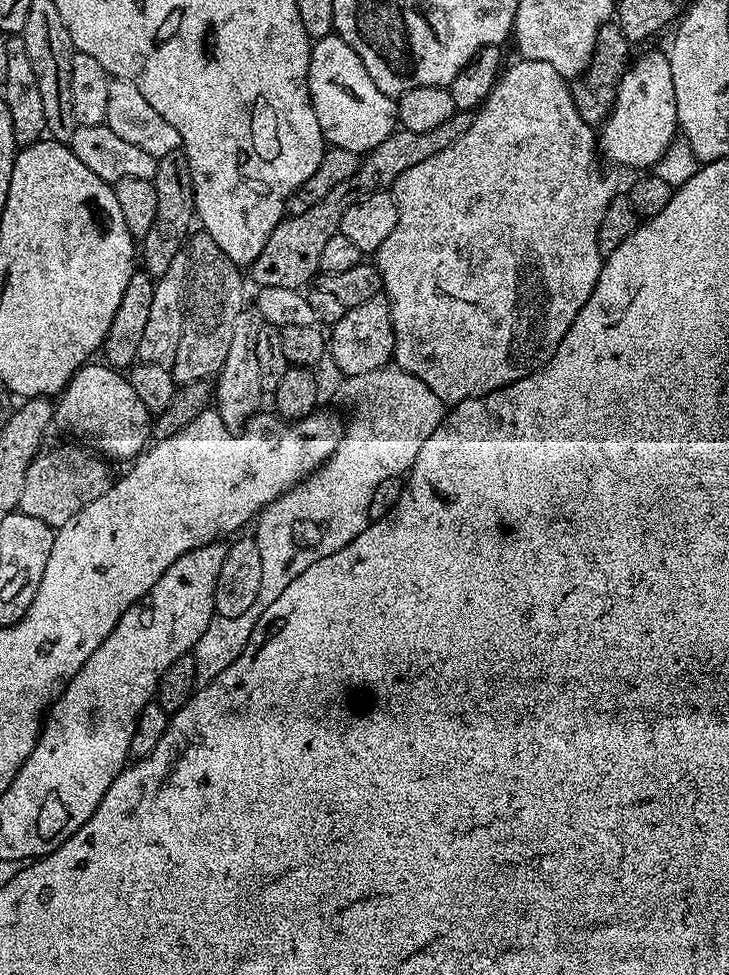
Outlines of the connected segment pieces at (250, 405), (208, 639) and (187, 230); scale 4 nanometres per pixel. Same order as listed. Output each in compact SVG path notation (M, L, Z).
M245 307L243 312L234 318L234 335L230 338L230 351L226 362L221 366L214 380L214 410L222 418L227 428L239 430L250 417L261 411L260 399L265 399L262 381L258 378L257 343L258 330L265 326L264 319L255 307Z
M385 366L378 370L370 370L370 374L358 374L347 377L343 381L344 396L348 404L353 408L352 417L346 420L346 427L343 429L338 446L334 454L320 468L317 468L311 476L295 484L291 490L282 493L272 504L267 504L263 512L254 521L254 539L258 546L258 555L262 557L262 586L258 586L258 598L254 598L254 606L238 614L238 618L226 618L215 615L212 617L210 626L198 638L195 648L190 655L196 660L196 679L200 682L207 682L218 678L226 666L230 666L242 654L262 610L306 570L306 566L314 566L318 558L326 558L342 546L346 546L362 530L366 530L370 523L370 494L374 494L378 482L385 478L403 477L411 469L412 463L418 458L418 450L422 450L422 442L438 430L446 415L446 405L426 382L422 382L414 374L395 366Z
M183 150L157 159L154 183L158 194L158 214L154 218L154 226L150 226L150 234L142 238L142 268L149 276L158 278L166 274L170 262L174 262L174 254L182 251L194 228L196 203L192 189L192 171Z

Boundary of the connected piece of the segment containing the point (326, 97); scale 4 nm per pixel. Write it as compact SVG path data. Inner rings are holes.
M335 34L315 41L308 67L308 96L325 141L331 147L366 154L397 131L396 100L374 86L362 58Z

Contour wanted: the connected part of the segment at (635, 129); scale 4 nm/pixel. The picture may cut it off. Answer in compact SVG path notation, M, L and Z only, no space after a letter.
M667 51L644 52L624 69L616 91L612 113L598 132L598 148L608 160L624 170L644 170L644 162L653 166L664 158L664 151L677 139L674 74L670 74Z

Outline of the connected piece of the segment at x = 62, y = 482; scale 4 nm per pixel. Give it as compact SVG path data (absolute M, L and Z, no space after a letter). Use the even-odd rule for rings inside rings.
M76 444L48 447L41 447L26 470L19 511L30 514L30 518L42 518L42 522L55 530L70 522L70 518L74 518L74 514L78 514L82 506L90 506L94 498L102 498L102 494L109 492L114 483L114 475L108 469L109 461L95 451L87 452Z

